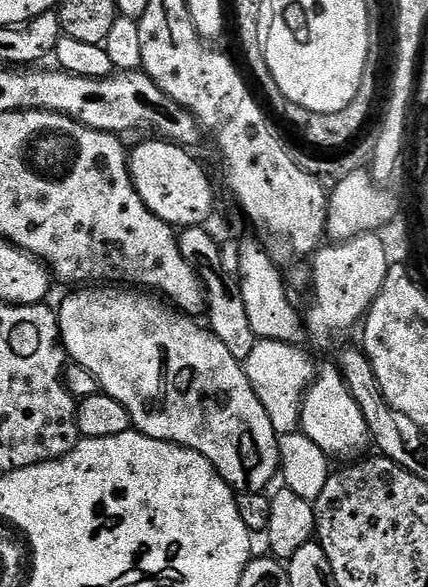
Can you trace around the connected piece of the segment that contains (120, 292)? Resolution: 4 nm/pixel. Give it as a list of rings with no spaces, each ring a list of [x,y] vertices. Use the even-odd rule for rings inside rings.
[[[82,287],[77,291],[67,293],[70,294],[63,299],[62,306],[57,306],[56,309],[62,346],[66,348],[66,356],[73,364],[84,367],[84,371],[92,371],[92,375],[96,375],[99,390],[112,399],[116,399],[116,403],[120,403],[120,407],[124,407],[124,411],[128,411],[130,424],[135,430],[141,431],[152,439],[169,441],[171,446],[190,449],[195,455],[208,459],[211,470],[217,473],[221,480],[228,482],[235,494],[261,493],[269,490],[268,487],[273,483],[274,477],[276,481],[280,473],[278,453],[280,434],[272,427],[272,421],[268,419],[268,413],[261,406],[260,399],[256,399],[256,391],[252,391],[252,383],[248,383],[248,375],[243,362],[232,359],[228,347],[224,347],[224,343],[220,343],[220,339],[216,339],[216,335],[211,333],[205,324],[197,325],[199,322],[195,318],[188,317],[185,313],[179,313],[173,305],[165,300],[146,291],[135,291],[130,287]]]

